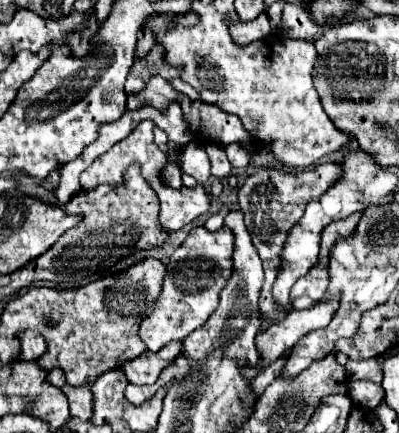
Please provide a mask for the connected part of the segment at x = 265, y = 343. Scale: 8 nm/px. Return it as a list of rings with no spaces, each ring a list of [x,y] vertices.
[[[330,296],[330,300],[320,300],[308,310],[292,310],[282,322],[272,324],[266,332],[258,334],[256,348],[260,352],[260,368],[274,362],[282,352],[292,348],[310,330],[318,330],[330,324],[336,310],[338,296]]]

